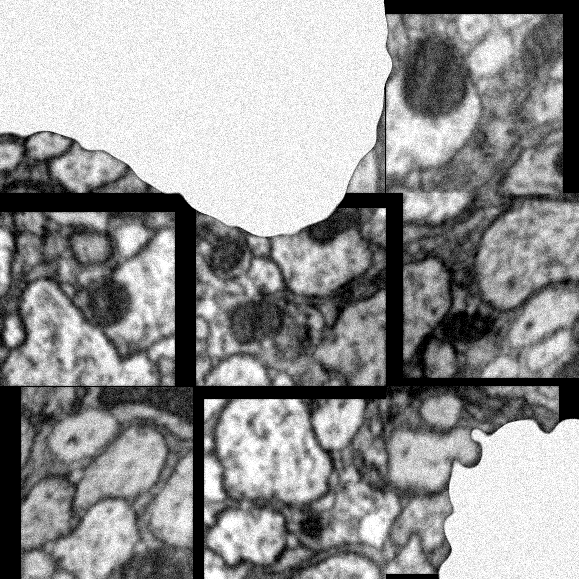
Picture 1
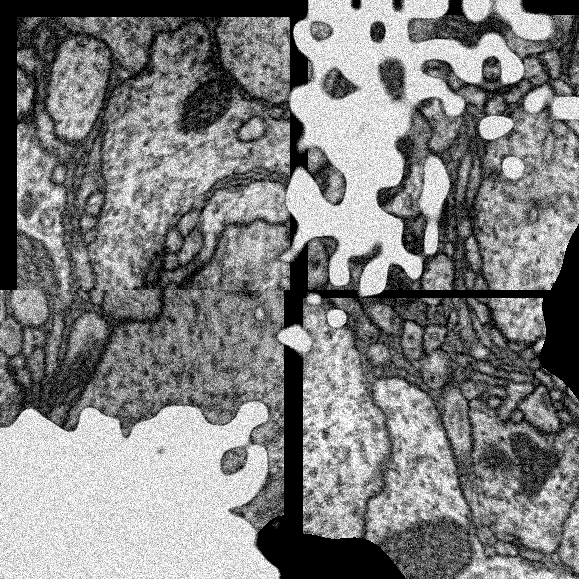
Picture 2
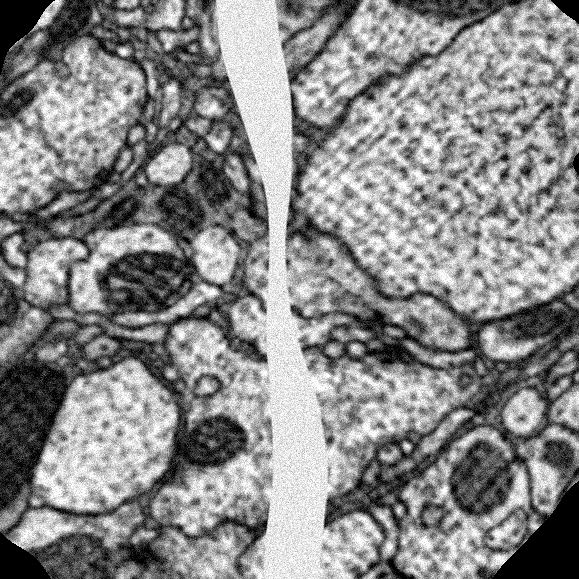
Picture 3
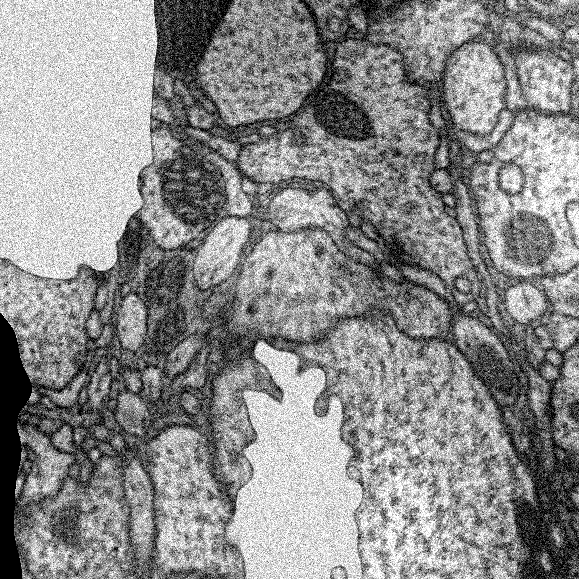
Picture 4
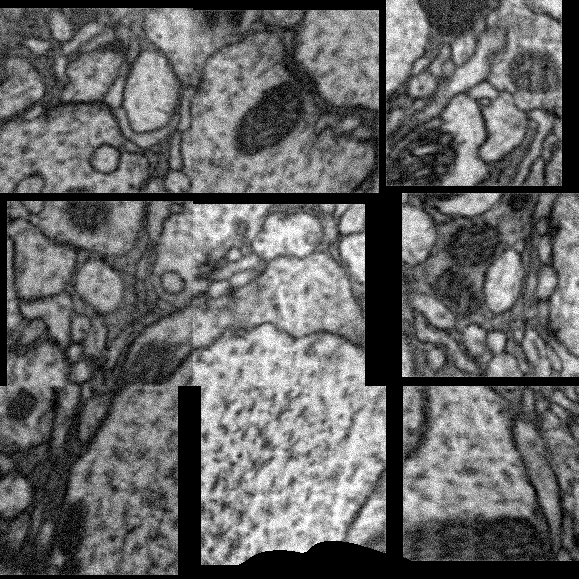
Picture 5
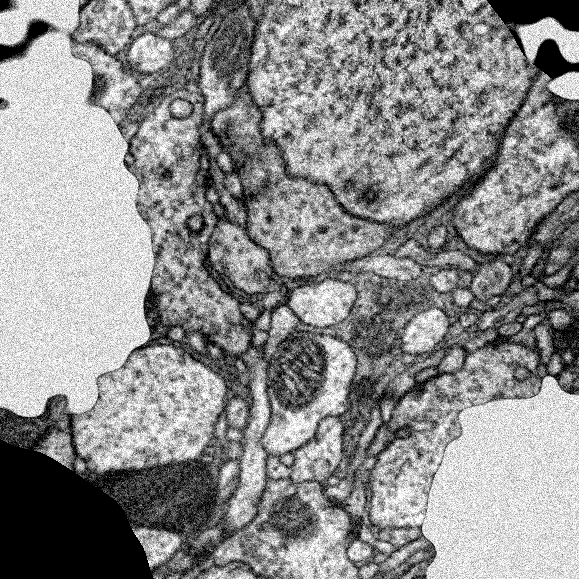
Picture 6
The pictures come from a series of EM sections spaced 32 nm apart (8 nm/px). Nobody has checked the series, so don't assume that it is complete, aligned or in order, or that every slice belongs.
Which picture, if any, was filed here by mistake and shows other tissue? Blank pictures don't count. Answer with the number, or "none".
1

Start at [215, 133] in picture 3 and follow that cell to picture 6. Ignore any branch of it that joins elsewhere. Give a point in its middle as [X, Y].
[443, 281]

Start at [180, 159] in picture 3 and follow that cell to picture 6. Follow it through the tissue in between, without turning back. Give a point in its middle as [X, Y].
[421, 335]

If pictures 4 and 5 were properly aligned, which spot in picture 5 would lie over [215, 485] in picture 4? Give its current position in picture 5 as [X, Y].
[434, 434]

